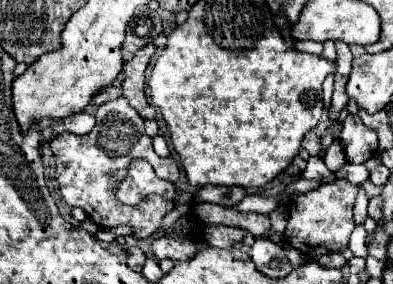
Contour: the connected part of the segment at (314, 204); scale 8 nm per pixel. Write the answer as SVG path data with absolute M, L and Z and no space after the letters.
M336 180L330 184L320 184L316 190L298 194L290 200L288 210L288 226L286 226L286 242L302 252L306 258L330 254L330 252L344 252L354 230L352 208L358 196L358 186L350 184L348 180Z

